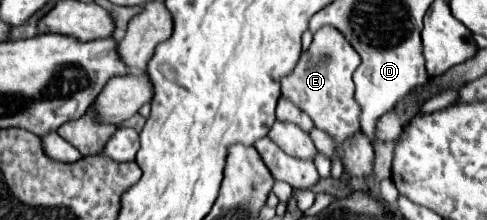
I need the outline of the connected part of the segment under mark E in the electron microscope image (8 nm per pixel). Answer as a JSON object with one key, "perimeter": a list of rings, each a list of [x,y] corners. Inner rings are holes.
{"perimeter":[[[322,26],[308,52],[302,52],[294,70],[282,80],[282,94],[302,108],[316,128],[326,132],[338,144],[360,132],[360,104],[354,98],[352,74],[360,66],[360,54],[334,26]]]}

